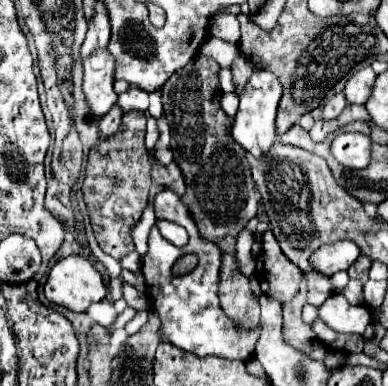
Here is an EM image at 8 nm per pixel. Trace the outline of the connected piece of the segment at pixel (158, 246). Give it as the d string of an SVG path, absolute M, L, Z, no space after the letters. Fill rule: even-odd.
M163 190L155 196L155 216L171 220L175 224L181 224L187 232L189 232L189 242L183 248L173 246L171 242L167 242L157 226L151 228L149 234L149 252L143 256L143 266L141 272L145 274L145 282L147 282L147 298L149 304L153 306L153 310L159 314L161 318L161 328L159 328L159 338L171 342L173 346L193 352L197 356L223 356L223 358L235 358L235 360L249 360L253 356L255 350L255 342L259 338L259 326L253 328L251 332L243 332L239 334L237 328L233 326L233 322L223 314L221 306L219 306L219 266L221 266L221 250L219 246L215 246L215 242L205 240L201 234L197 234L197 226L189 216L187 206L181 202L181 198L171 192L171 190ZM185 252L193 252L199 258L199 264L195 268L195 272L189 272L185 276L173 276L171 274L171 266L175 264L175 260L179 256L183 256Z

